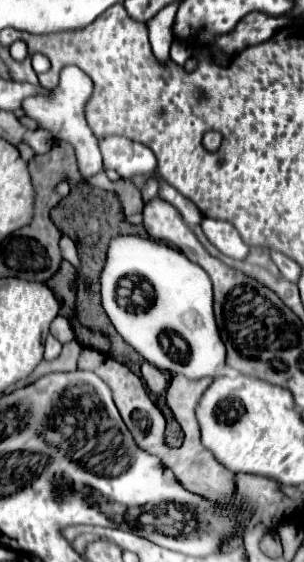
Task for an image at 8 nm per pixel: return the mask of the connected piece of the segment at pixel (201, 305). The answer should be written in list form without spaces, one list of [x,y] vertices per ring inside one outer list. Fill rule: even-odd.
[[[130,235],[130,237],[116,237],[110,241],[108,257],[106,257],[106,265],[102,269],[100,281],[102,281],[102,307],[104,307],[106,315],[110,317],[116,331],[122,335],[122,339],[128,345],[132,345],[148,363],[152,363],[154,367],[158,367],[162,371],[170,371],[172,375],[182,373],[190,379],[218,375],[220,367],[224,365],[226,347],[222,345],[222,339],[218,335],[218,327],[214,321],[214,313],[212,313],[212,283],[210,283],[210,277],[206,275],[206,271],[202,271],[202,267],[198,267],[196,263],[186,259],[186,255],[182,255],[174,247],[168,247],[168,245],[152,241],[152,239],[142,239],[142,237]],[[132,275],[146,279],[154,287],[154,301],[144,313],[128,311],[118,305],[118,295],[116,295],[118,283],[120,283],[120,279],[132,277]],[[170,333],[180,335],[186,341],[186,345],[180,345],[180,349],[176,349],[176,345],[172,345],[172,341],[168,339]]]

